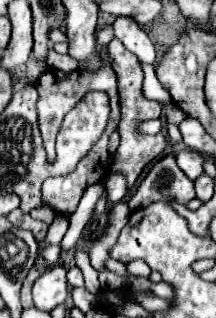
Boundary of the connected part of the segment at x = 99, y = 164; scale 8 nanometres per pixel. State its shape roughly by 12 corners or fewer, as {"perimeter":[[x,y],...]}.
{"perimeter":[[108,135],[72,173],[44,181],[44,201],[76,211],[108,173]]}

